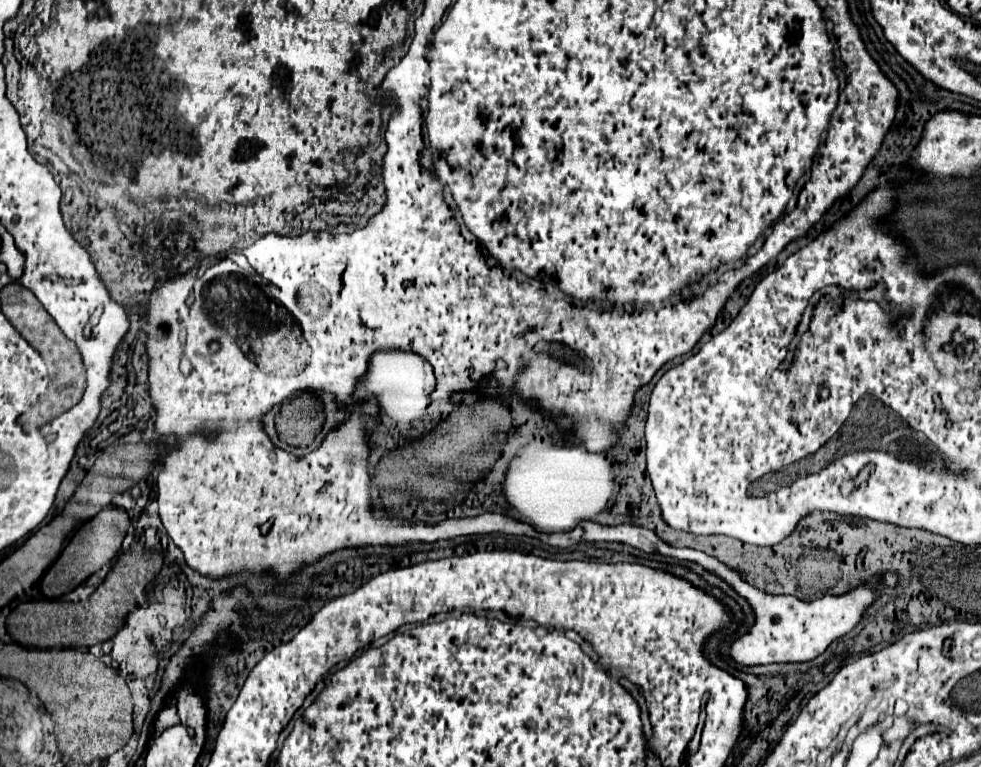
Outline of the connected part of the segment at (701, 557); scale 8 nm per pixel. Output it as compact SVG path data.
M581 521L575 529L569 531L569 545L573 545L571 539L587 539L587 541L619 541L631 547L639 547L645 553L661 553L667 557L675 557L679 561L697 561L707 571L713 571L715 575L723 577L741 597L745 597L753 611L757 613L755 627L733 641L729 655L741 663L741 665L767 665L767 663L787 663L787 661L813 661L819 657L833 641L841 639L843 635L851 633L859 621L865 617L869 607L889 589L897 589L899 585L899 573L897 571L885 571L879 575L873 575L869 581L853 587L851 591L843 595L823 595L815 601L801 601L797 597L789 595L771 595L751 583L747 583L745 575L741 571L735 571L733 567L727 567L719 559L713 559L711 555L691 549L691 547L673 547L659 539L651 529L637 525L637 523L619 523L619 525L601 525L595 521Z

